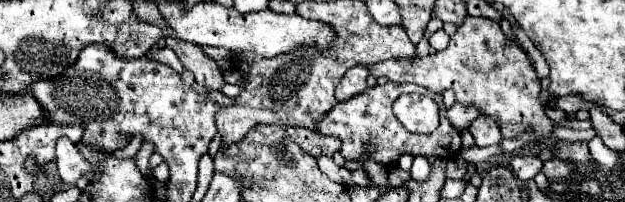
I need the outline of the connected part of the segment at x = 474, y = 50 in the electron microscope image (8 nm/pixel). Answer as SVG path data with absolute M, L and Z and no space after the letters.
M468 16L450 38L446 50L428 54L424 58L390 58L386 62L366 64L366 68L376 78L384 76L390 82L414 82L432 90L434 94L452 90L460 104L476 106L482 114L492 116L500 124L502 138L512 140L532 130L534 140L542 140L552 148L552 154L562 158L562 162L570 162L572 174L566 178L568 184L590 178L594 170L600 170L600 166L592 160L588 142L566 142L552 134L554 122L546 116L546 108L540 102L540 78L536 76L528 54L514 40L504 36L498 22L490 22L482 16Z

